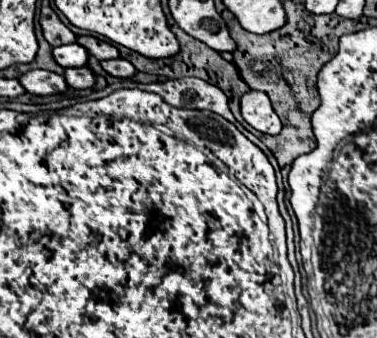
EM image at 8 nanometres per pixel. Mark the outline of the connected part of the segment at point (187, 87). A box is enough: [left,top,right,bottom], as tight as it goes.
[143,77,241,129]

